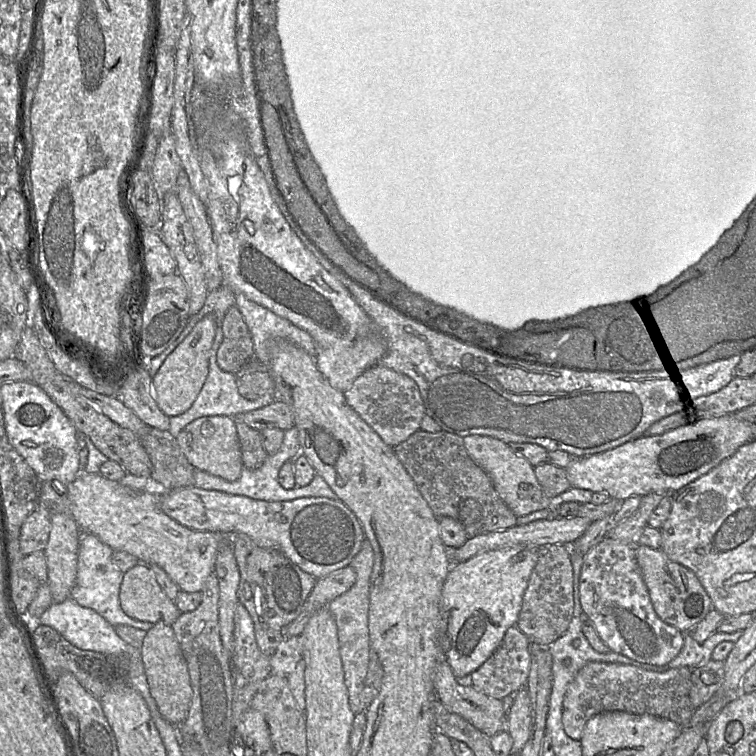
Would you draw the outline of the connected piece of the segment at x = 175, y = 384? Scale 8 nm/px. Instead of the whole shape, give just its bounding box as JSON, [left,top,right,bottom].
[152,314,216,417]

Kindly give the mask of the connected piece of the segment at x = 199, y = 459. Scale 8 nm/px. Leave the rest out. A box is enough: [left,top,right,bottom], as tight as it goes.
[176,415,242,481]

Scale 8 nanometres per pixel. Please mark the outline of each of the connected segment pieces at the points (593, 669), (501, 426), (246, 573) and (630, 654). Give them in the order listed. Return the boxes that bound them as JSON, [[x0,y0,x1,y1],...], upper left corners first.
[[562,662,695,740],[306,240,741,457],[230,534,317,656],[580,537,684,665]]

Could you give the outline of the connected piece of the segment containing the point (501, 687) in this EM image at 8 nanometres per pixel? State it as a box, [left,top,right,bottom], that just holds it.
[471,626,531,699]

